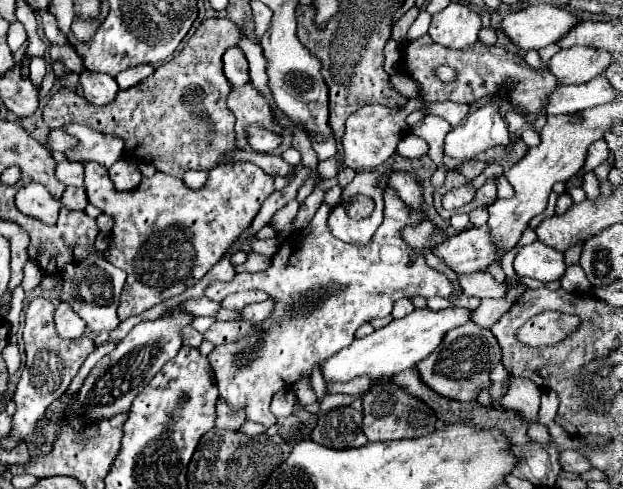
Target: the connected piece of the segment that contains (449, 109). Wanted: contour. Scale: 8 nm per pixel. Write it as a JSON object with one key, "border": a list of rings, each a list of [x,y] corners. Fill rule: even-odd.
{"border":[[[444,101],[444,103],[428,103],[424,113],[426,115],[442,115],[452,127],[458,127],[462,123],[462,119],[468,115],[468,111],[470,111],[468,105]]]}

